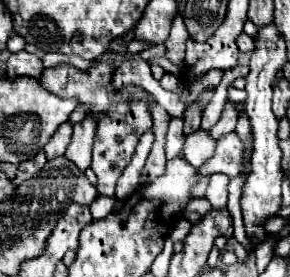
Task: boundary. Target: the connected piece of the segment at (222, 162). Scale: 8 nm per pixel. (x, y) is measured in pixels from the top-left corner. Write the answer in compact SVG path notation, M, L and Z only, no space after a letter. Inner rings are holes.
M236 133L224 135L214 151L214 157L208 159L202 167L202 175L210 173L226 173L228 177L236 177L242 171L242 141Z

